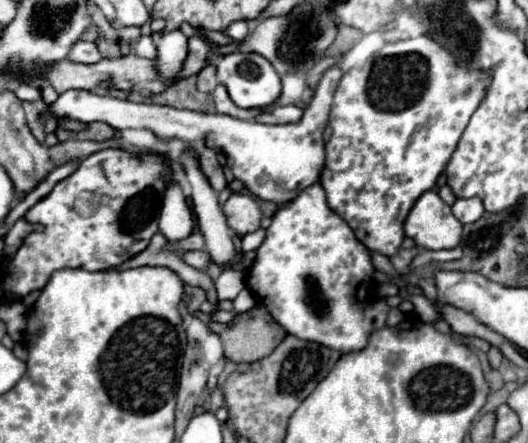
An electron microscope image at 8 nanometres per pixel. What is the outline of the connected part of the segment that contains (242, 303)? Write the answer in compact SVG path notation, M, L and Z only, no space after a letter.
M245 287L245 289L237 295L237 299L233 301L233 305L235 305L235 311L237 311L237 313L245 313L245 311L249 311L249 309L255 305L255 297L253 297L253 293Z

